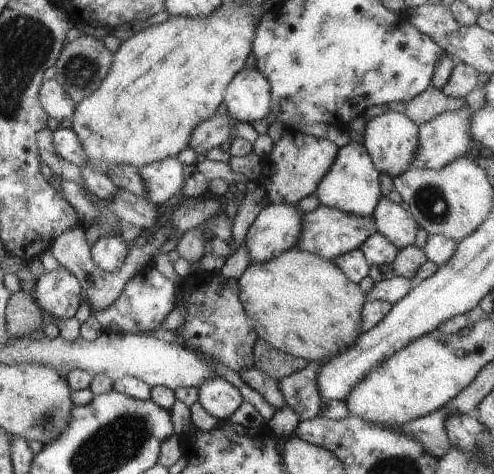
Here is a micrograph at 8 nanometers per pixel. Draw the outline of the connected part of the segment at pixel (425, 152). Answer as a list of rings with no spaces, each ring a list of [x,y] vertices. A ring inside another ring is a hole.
[[[465,105],[454,112],[444,112],[419,125],[418,150],[412,160],[412,169],[441,169],[460,157],[471,156],[477,150],[477,144],[470,134],[470,120],[472,120],[470,106]]]

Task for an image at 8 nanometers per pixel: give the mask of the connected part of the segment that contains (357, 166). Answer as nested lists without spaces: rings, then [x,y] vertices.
[[[350,141],[347,145],[339,147],[334,164],[318,183],[314,195],[320,200],[320,205],[338,208],[346,214],[372,216],[381,197],[378,175],[379,172],[374,168],[372,159],[363,144]]]

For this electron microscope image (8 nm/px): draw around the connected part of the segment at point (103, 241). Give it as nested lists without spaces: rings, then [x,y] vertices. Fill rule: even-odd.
[[[120,235],[104,236],[91,245],[91,257],[98,268],[106,272],[114,272],[122,268],[129,249]]]

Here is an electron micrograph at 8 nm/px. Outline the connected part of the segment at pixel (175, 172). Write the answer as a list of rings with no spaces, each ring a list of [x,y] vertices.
[[[170,157],[138,168],[146,183],[146,198],[158,206],[172,196],[182,195],[186,180],[184,165],[177,157]]]

